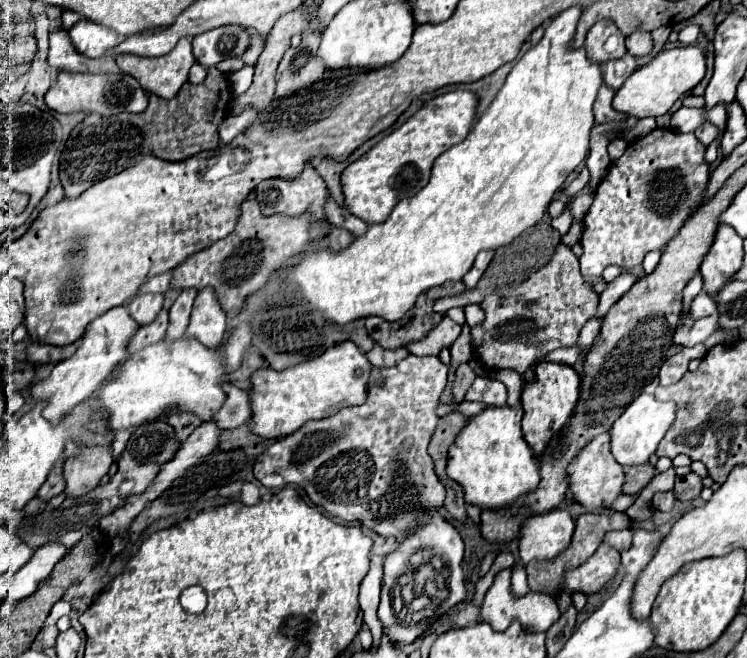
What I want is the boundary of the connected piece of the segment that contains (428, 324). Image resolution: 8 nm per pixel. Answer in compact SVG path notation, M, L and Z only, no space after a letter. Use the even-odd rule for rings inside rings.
M416 301L416 307L412 307L412 309L418 309L418 311L408 311L408 315L404 315L404 319L398 319L392 323L384 321L380 317L368 317L366 319L368 335L382 349L404 347L416 339L426 337L442 321L442 315L436 313L432 307L434 307L434 303L422 307Z

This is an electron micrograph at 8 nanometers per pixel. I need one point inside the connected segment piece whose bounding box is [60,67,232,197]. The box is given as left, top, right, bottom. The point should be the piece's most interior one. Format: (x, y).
(174, 129)

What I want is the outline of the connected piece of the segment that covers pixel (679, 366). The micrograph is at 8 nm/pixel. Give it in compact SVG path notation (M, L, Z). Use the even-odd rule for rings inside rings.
M704 345L700 347L684 347L680 353L676 353L674 357L666 359L658 377L660 377L660 385L674 385L680 381L680 377L688 371L688 361L690 359L702 359L702 355L706 353Z

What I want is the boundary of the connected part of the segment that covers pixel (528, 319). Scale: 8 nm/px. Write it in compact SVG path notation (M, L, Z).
M564 243L556 247L556 253L548 265L544 265L540 271L532 273L520 287L516 287L508 297L500 295L488 295L482 299L480 307L486 311L484 323L472 327L472 349L474 355L482 359L482 363L488 369L514 369L520 375L538 359L538 351L554 351L560 347L574 347L578 345L580 329L584 323L596 315L600 303L600 295L594 291L592 283L588 283L580 275L580 263L578 257L572 253L572 249Z

